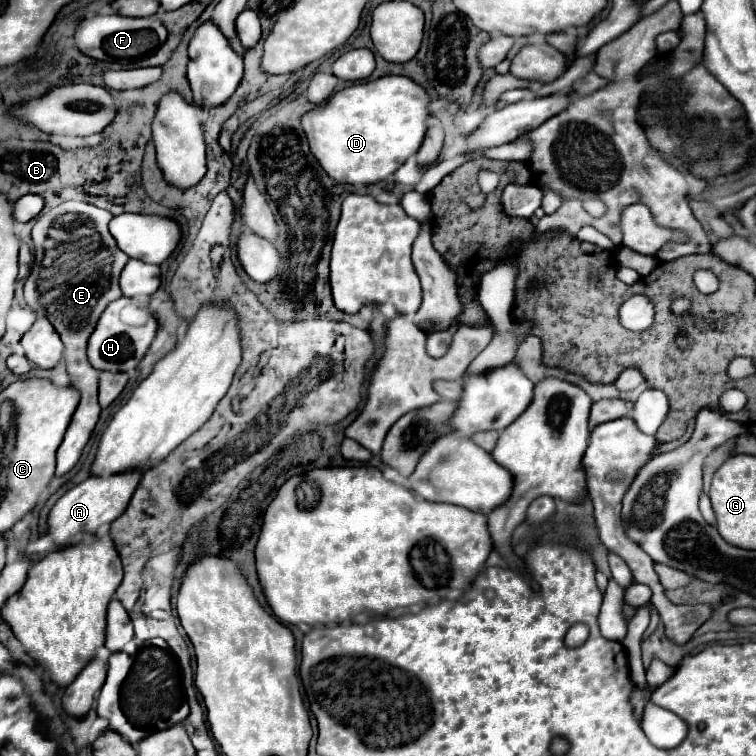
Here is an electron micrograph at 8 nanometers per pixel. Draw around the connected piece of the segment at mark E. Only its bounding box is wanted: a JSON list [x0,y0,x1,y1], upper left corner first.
[25,201,129,477]

